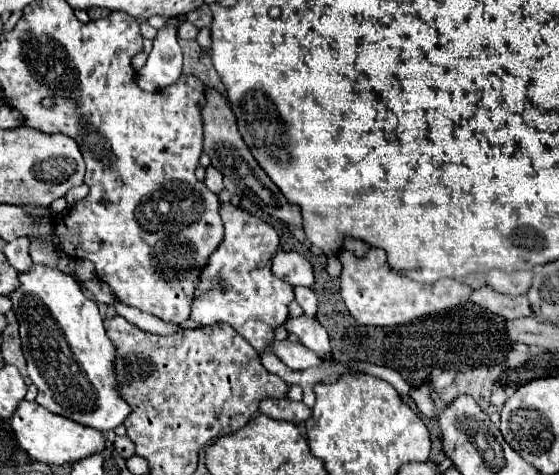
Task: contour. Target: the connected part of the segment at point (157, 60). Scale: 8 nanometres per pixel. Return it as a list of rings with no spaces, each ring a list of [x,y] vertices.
[[[167,25],[159,29],[153,39],[153,51],[143,69],[139,69],[135,81],[143,91],[161,91],[167,85],[175,83],[181,75],[181,47],[177,43],[175,25]]]

